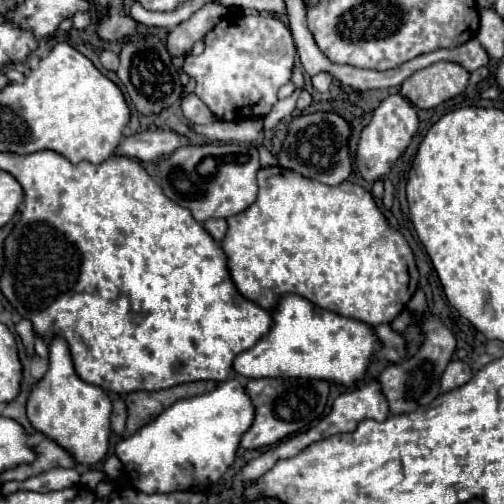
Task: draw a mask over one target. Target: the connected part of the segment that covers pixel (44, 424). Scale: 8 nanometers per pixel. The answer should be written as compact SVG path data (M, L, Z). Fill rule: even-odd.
M55 338L49 346L49 370L35 384L27 400L27 418L31 426L43 432L47 438L55 440L61 448L67 448L75 462L83 466L93 466L105 458L111 434L111 400L109 396L93 384L83 382L75 370L69 356L69 348L63 338Z

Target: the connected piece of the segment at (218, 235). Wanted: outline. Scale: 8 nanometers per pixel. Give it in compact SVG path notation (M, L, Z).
M213 218L213 220L207 220L203 222L203 228L211 234L211 238L219 244L225 236L225 230L227 230L227 222L223 218Z

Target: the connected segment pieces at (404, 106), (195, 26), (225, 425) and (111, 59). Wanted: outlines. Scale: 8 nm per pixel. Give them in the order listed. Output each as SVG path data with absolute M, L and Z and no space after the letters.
M401 94L387 96L377 106L377 110L371 116L371 122L363 128L363 132L359 136L357 160L355 160L359 174L369 182L383 178L391 170L391 166L397 162L397 158L405 152L405 148L411 144L417 128L419 128L419 116L417 116L415 108L411 106L411 102L407 98L403 98Z
M209 2L201 10L197 10L189 20L181 22L167 36L167 50L171 56L185 56L191 52L197 40L203 40L205 34L227 14L227 8L219 2Z
M231 378L213 392L177 400L153 422L121 440L115 454L123 462L125 474L133 486L141 492L167 494L177 490L187 492L195 488L195 484L211 486L233 464L241 434L247 432L253 418L255 408L251 408L251 400L247 400L243 384L237 378Z
M103 50L101 56L99 56L99 60L101 60L101 64L103 64L105 70L115 72L119 68L119 56L115 52L111 52L111 50Z

